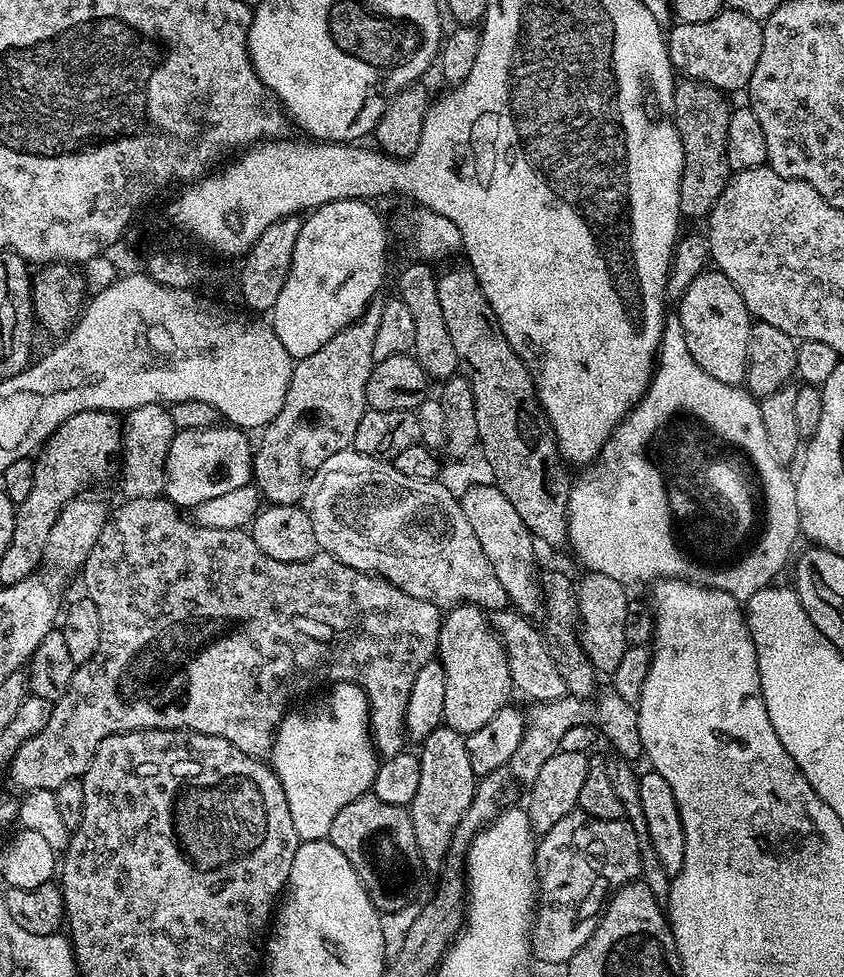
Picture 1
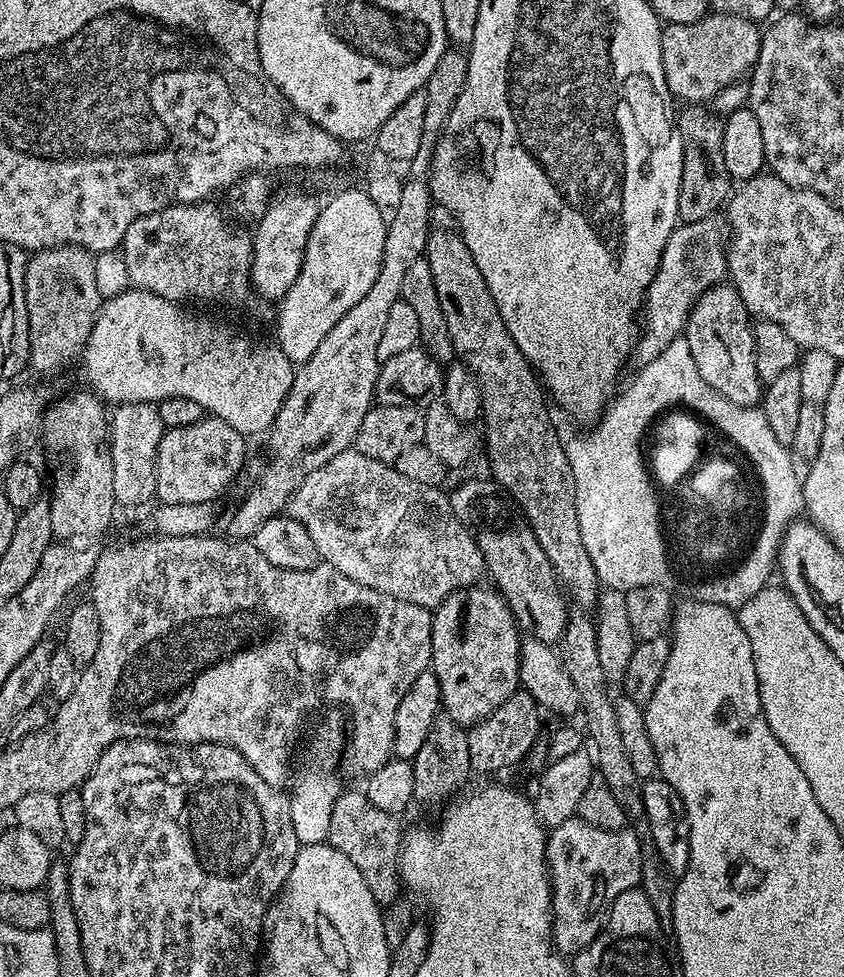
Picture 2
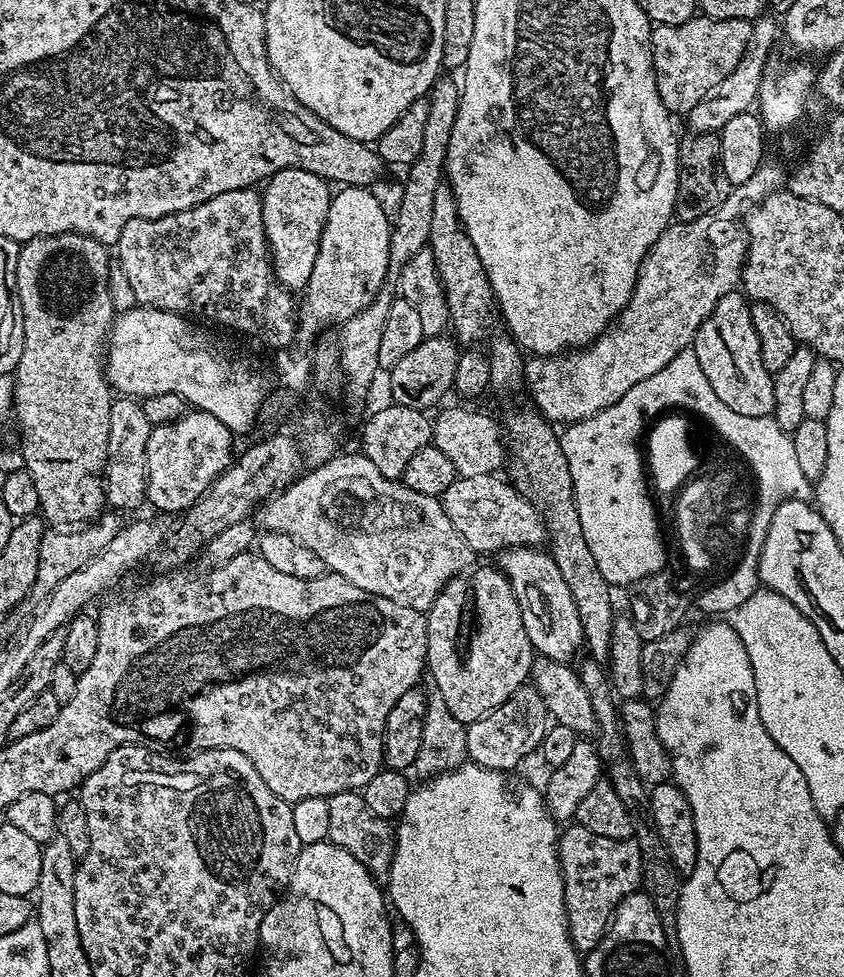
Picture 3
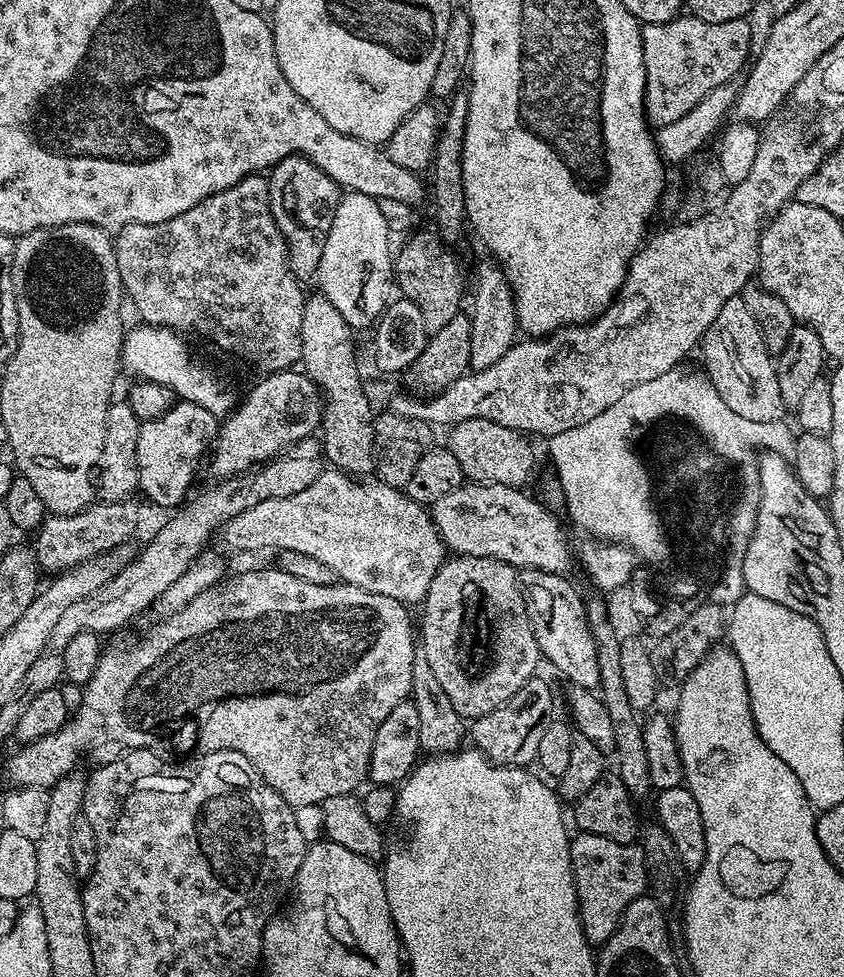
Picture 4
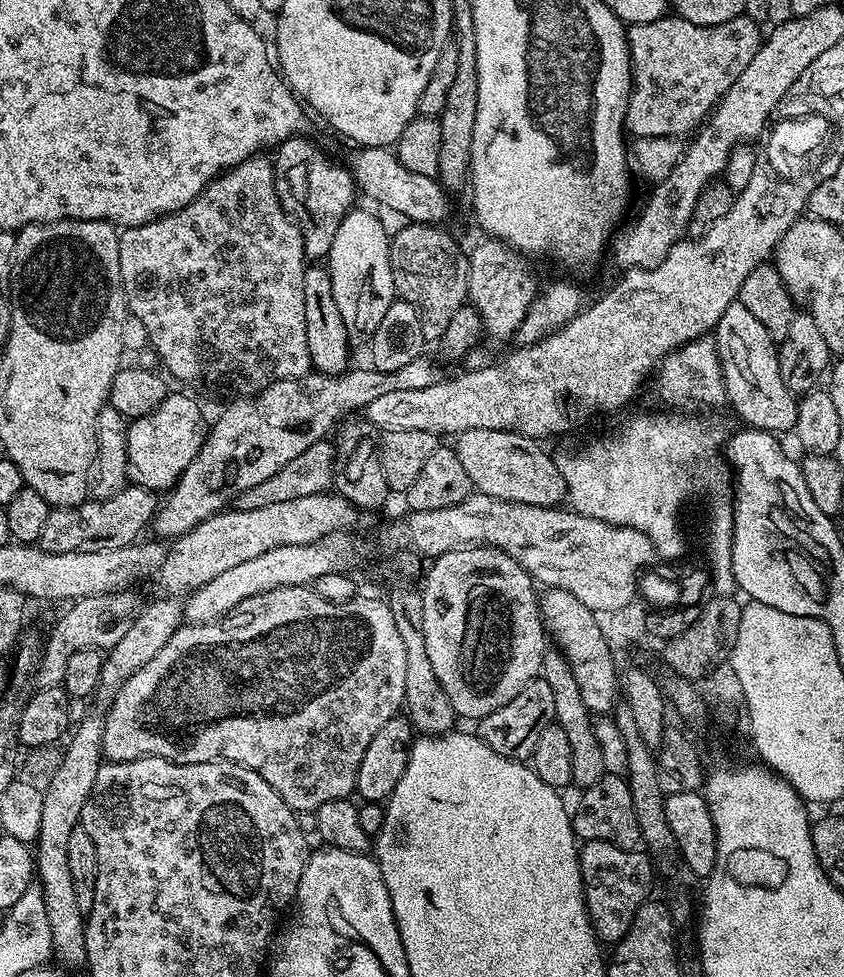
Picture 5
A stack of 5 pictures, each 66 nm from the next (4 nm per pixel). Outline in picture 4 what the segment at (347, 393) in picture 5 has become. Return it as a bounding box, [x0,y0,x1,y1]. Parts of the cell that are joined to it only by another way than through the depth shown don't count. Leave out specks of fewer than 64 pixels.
[210,370,324,478]

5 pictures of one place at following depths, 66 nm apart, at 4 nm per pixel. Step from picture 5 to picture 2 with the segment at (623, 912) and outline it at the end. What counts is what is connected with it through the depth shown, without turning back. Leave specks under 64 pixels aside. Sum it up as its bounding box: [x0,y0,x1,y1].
[544,818,642,954]

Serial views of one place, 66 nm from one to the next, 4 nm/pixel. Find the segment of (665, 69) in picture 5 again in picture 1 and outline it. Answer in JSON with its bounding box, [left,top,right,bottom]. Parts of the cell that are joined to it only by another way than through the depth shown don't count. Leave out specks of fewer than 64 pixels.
[666,10,764,94]

